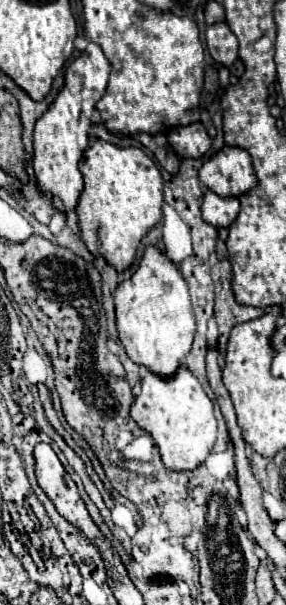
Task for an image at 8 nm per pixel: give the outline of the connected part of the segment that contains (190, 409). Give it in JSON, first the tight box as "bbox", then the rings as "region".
{"bbox":[130,365,216,471],"region":[[[180,365],[172,377],[160,377],[148,371],[142,379],[142,391],[130,407],[130,417],[154,437],[164,465],[174,471],[196,469],[204,463],[216,441],[214,405],[186,365]]]}

